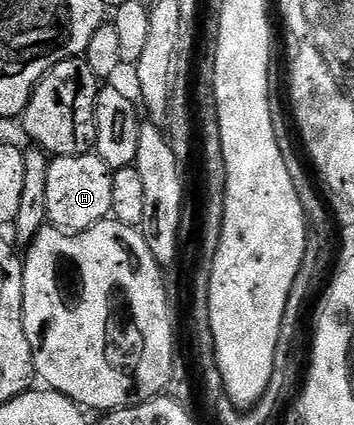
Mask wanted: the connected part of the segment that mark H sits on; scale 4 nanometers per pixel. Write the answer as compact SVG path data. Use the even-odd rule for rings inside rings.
M96 154L56 156L48 166L47 221L61 232L83 232L112 213L114 172Z

